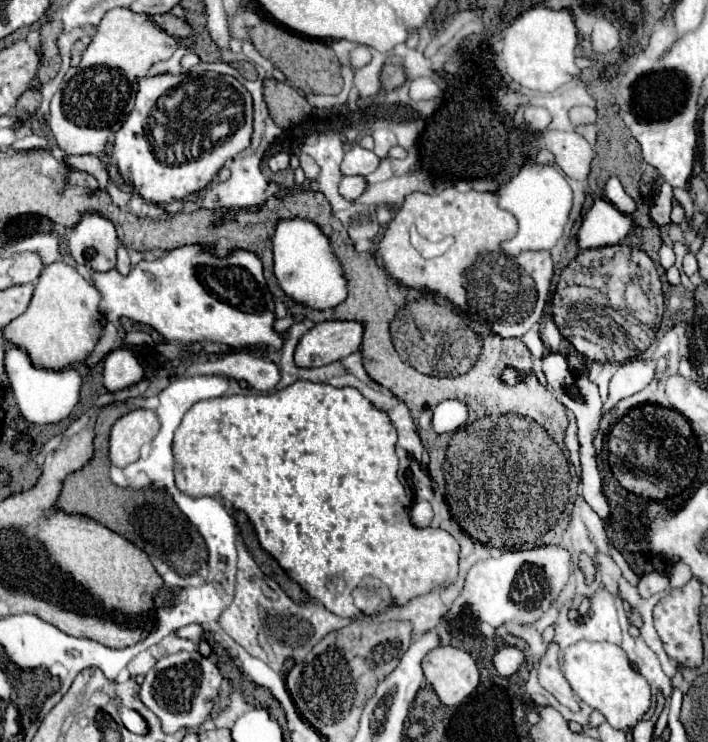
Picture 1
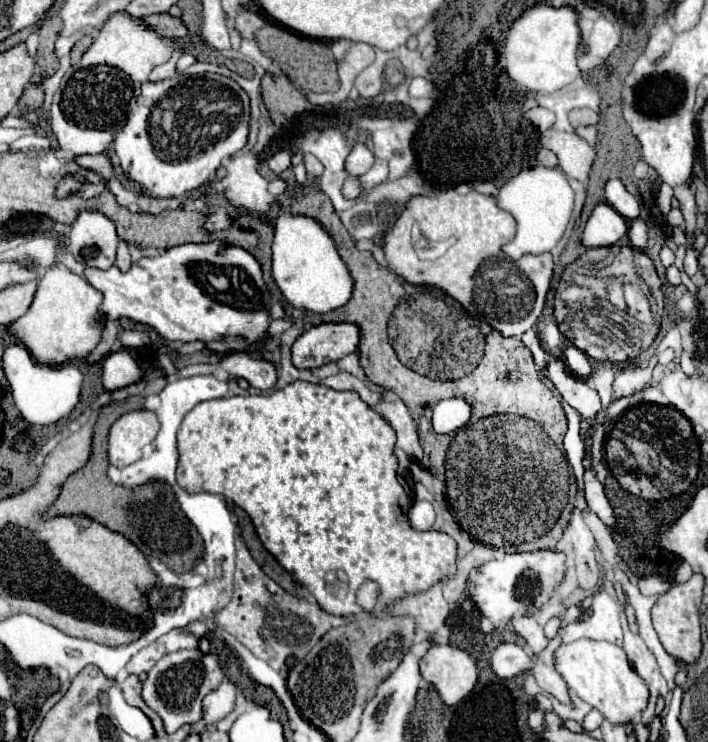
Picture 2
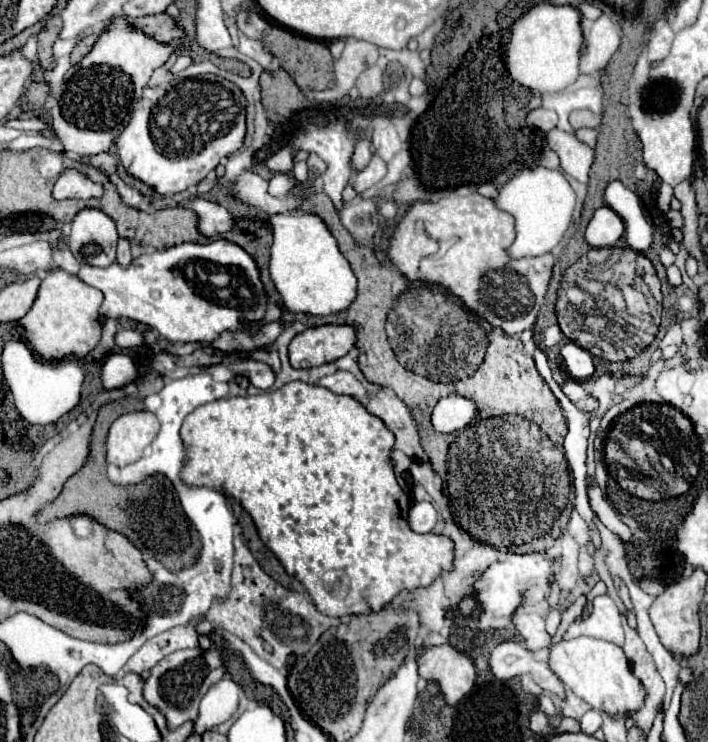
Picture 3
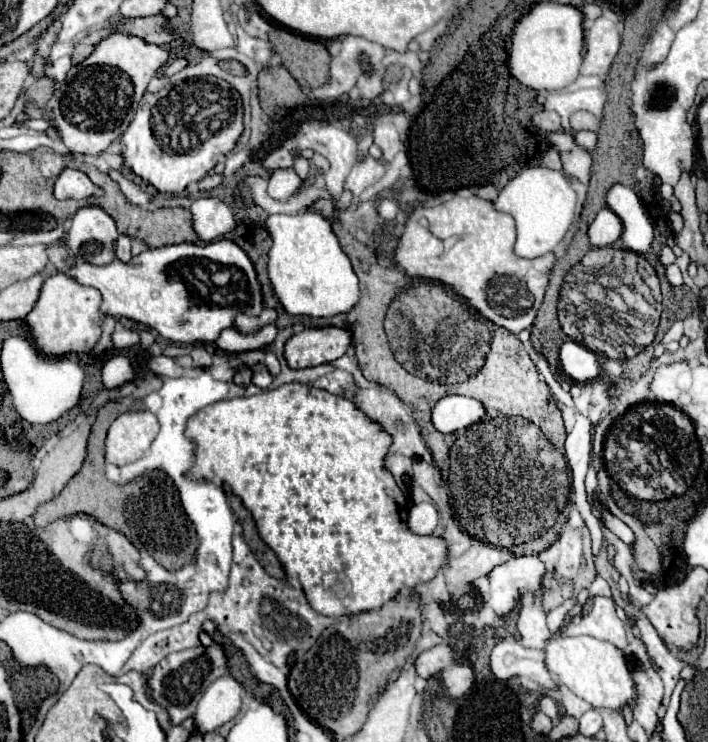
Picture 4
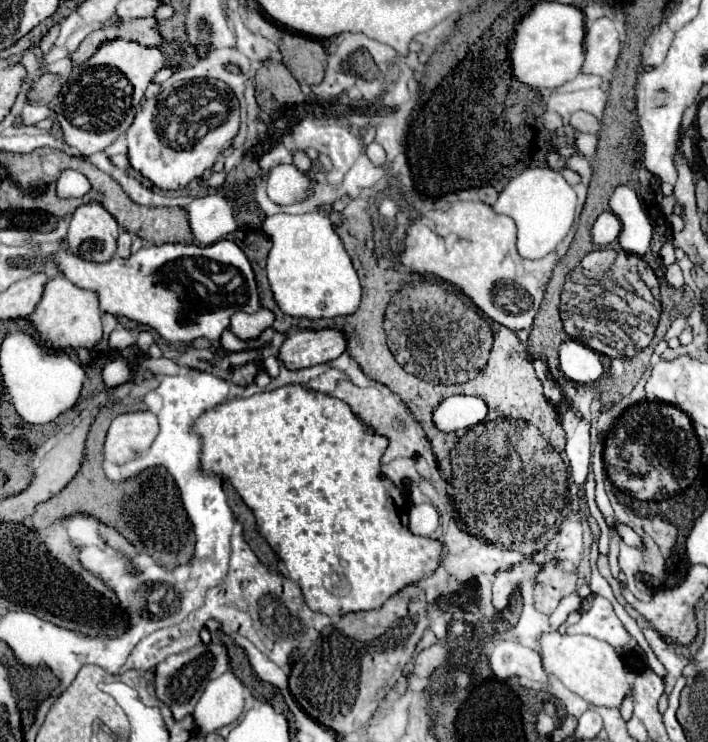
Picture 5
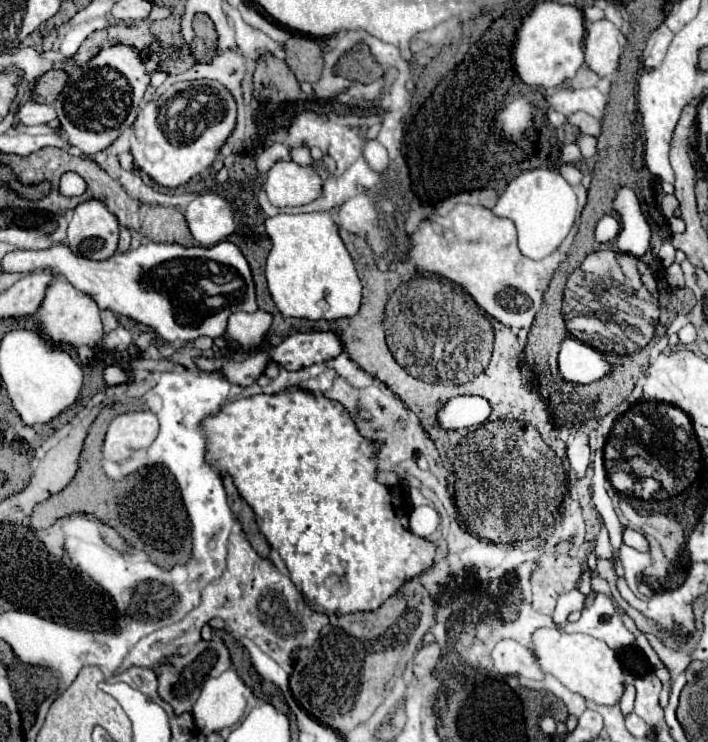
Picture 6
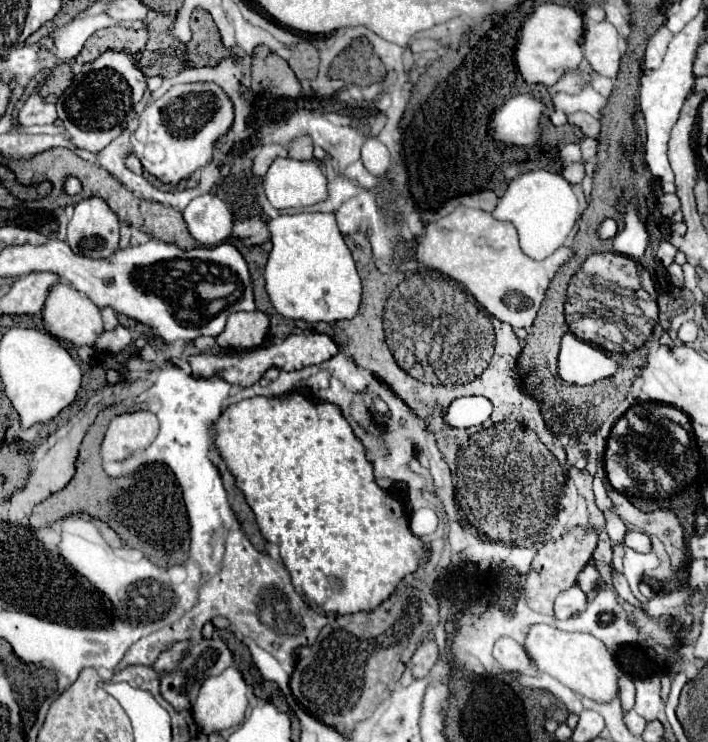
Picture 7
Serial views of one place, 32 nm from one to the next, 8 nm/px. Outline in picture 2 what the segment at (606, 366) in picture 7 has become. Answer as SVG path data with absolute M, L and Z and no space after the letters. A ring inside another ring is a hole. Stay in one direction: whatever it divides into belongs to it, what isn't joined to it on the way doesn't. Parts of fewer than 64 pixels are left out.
M566 346L564 348L564 362L568 364L570 374L574 374L576 378L586 378L592 374L592 362L590 356L582 350L578 350L576 346Z

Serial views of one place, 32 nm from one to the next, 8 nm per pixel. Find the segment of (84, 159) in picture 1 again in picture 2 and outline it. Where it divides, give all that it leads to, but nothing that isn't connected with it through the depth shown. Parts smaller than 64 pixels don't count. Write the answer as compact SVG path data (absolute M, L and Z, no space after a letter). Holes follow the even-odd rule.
M96 154L96 156L78 156L76 164L80 164L82 168L90 168L96 170L98 174L102 174L102 186L110 180L110 176L114 174L112 170L112 160L108 154Z

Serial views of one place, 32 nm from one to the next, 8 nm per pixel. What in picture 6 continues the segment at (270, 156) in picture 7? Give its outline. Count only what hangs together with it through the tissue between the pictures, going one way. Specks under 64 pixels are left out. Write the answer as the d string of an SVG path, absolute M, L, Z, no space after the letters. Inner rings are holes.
M272 144L272 146L266 146L258 156L256 156L256 170L260 174L266 174L270 170L270 166L278 160L278 158L290 158L290 152L284 144Z

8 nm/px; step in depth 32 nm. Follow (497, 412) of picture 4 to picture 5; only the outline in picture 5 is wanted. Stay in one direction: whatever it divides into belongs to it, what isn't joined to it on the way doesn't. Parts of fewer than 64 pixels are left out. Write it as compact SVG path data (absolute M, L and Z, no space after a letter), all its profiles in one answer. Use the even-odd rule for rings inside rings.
M490 320L490 326L494 328L494 346L490 352L488 366L474 380L470 380L462 386L456 386L456 394L470 394L470 396L480 396L482 400L486 400L489 408L486 422L494 421L497 418L522 418L522 420L538 426L538 430L542 430L542 436L546 438L546 442L550 442L550 446L554 446L554 450L558 450L558 454L564 456L566 440L564 440L560 416L558 416L556 408L544 398L542 382L538 380L538 376L532 368L526 348L520 344L518 336L510 328L506 328L494 320Z

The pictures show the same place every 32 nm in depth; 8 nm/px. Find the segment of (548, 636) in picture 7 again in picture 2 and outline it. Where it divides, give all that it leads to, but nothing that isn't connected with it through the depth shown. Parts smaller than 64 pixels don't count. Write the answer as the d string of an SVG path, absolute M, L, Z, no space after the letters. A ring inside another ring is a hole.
M588 638L560 644L554 650L554 668L578 698L600 710L614 724L626 724L634 720L648 704L648 688L644 680L632 670L624 650L616 644Z

